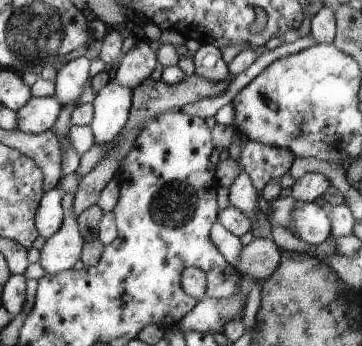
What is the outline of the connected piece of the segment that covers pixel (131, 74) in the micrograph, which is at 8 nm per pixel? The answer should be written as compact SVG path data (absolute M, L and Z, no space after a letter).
M137 40L133 47L125 49L121 61L112 69L112 75L119 85L132 91L134 87L148 79L155 67L157 67L156 51L152 50L146 41Z

